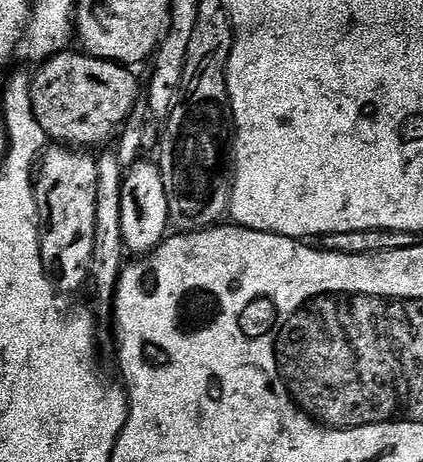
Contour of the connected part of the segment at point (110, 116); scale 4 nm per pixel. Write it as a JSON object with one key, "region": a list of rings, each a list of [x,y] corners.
{"region":[[[82,51],[71,52],[54,53],[36,68],[39,70],[31,77],[33,115],[52,142],[63,147],[82,147],[87,151],[95,151],[98,145],[103,145],[111,136],[116,136],[117,130],[130,116],[137,102],[135,77],[131,74],[134,72],[128,66],[118,65],[115,61],[90,57]]]}

